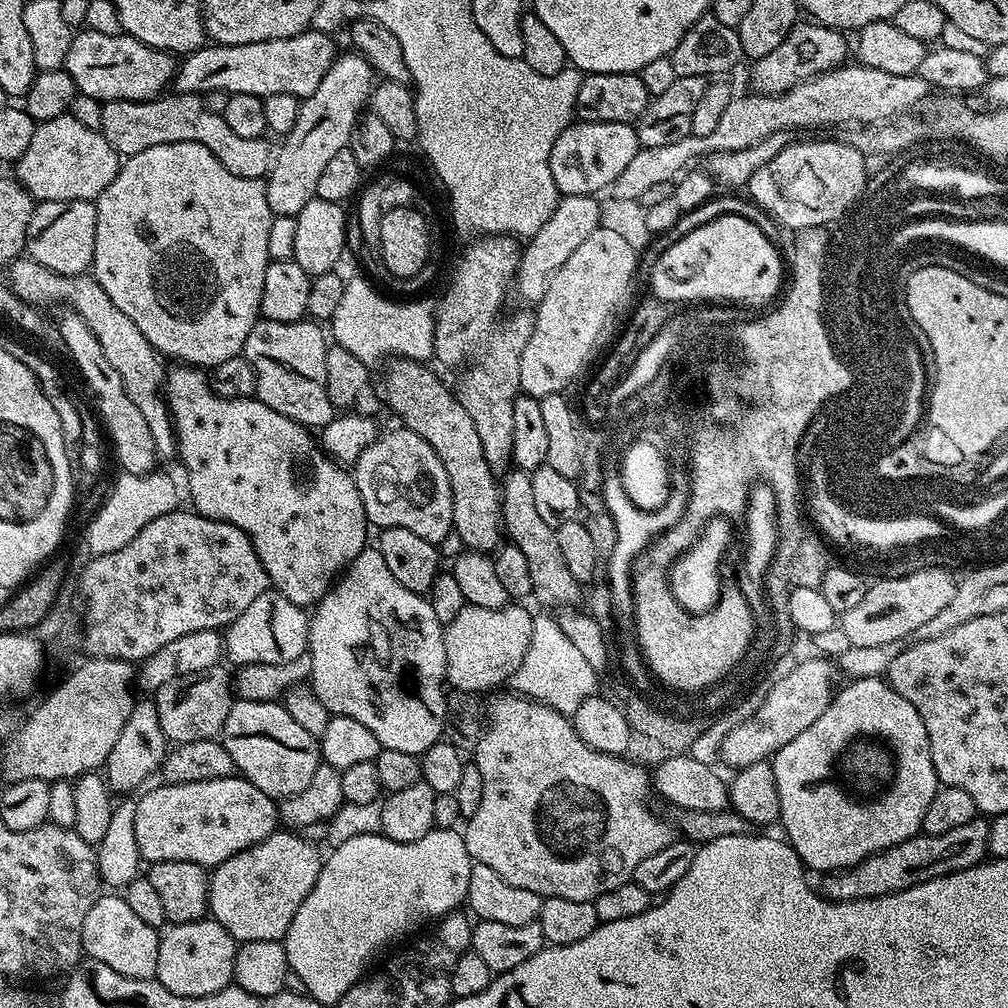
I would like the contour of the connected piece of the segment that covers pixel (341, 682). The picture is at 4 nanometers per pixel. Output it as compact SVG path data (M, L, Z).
M366 546L311 609L306 652L312 658L310 683L314 694L318 694L322 706L326 706L331 715L362 722L362 726L378 738L381 748L403 750L420 757L444 736L444 629L445 625L434 618L431 599L406 590L406 586L386 570L379 547Z

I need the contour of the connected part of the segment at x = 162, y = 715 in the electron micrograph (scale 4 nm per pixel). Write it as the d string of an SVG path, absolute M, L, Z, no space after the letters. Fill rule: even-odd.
M224 666L198 670L198 674L186 674L174 678L174 682L166 682L155 693L154 703L165 741L178 745L214 740L223 733L226 714L232 709L234 680Z

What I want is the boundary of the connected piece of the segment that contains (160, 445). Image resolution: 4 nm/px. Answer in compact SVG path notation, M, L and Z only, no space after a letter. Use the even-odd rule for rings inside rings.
M21 258L12 261L6 269L6 283L14 294L25 303L33 306L42 304L65 304L65 309L74 311L90 326L90 334L98 338L98 346L106 354L107 361L122 374L122 386L126 386L126 394L130 394L130 402L138 406L138 411L144 415L146 426L150 426L150 435L154 438L157 457L175 457L176 430L172 427L172 415L168 409L166 399L166 367L165 361L150 342L146 342L146 334L130 322L114 302L110 302L110 294L102 290L102 286L91 275L67 276L58 274L54 270L46 270L38 262ZM164 363L164 364L163 364Z

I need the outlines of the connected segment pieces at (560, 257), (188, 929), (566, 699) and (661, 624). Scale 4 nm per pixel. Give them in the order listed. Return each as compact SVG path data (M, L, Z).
M561 195L556 204L554 214L546 218L546 223L540 227L534 235L527 237L520 254L520 264L516 267L516 279L514 281L514 292L521 296L528 303L528 306L535 306L546 294L546 286L550 278L594 234L596 228L601 227L600 204L595 195L590 196L566 196Z
M211 918L186 922L185 924L172 924L163 929L158 946L158 970L154 979L166 990L170 990L175 996L186 998L202 998L206 994L218 994L218 990L229 987L233 983L234 958L238 941L227 932L221 924Z
M536 614L532 617L530 646L526 646L526 658L522 658L522 666L518 666L510 684L519 695L529 700L537 700L554 710L571 714L582 706L582 702L586 702L586 698L597 695L598 674L577 647L570 643L570 638L562 634L559 621L553 615L544 615L548 616Z
M632 574L632 619L643 663L676 692L700 694L711 688L738 667L756 634L756 615L732 578L723 581L720 596L708 612L684 616L664 588L664 574Z

